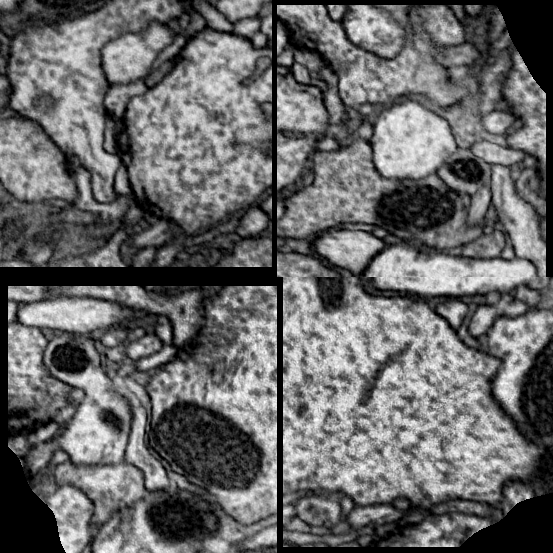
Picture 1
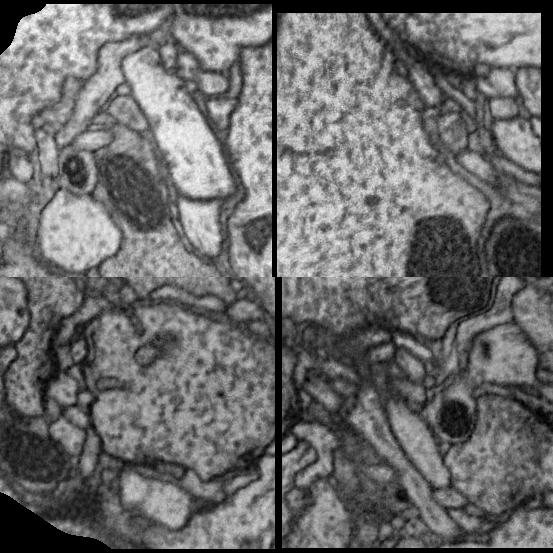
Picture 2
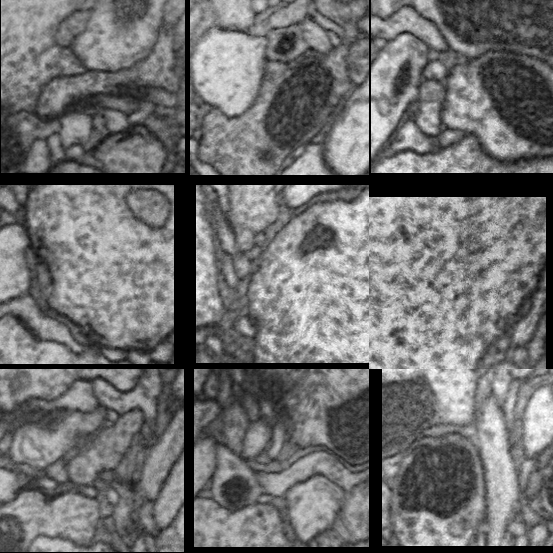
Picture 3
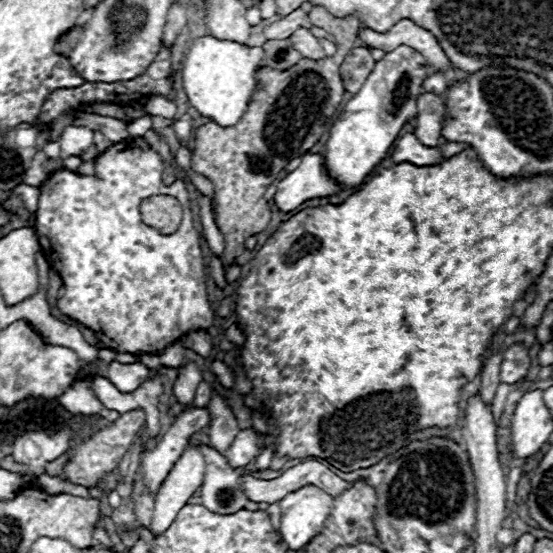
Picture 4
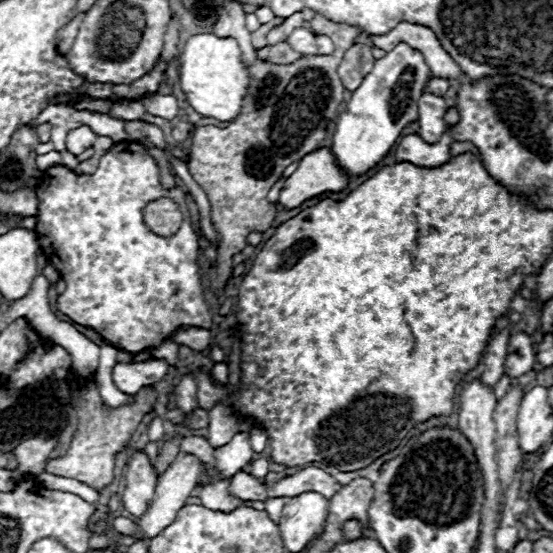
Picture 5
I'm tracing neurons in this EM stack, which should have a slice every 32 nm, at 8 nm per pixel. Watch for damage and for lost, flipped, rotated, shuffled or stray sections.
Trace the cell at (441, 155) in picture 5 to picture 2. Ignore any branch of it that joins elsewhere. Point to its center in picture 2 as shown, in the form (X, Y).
(220, 109)

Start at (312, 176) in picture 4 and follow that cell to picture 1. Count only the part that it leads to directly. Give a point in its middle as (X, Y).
(352, 251)

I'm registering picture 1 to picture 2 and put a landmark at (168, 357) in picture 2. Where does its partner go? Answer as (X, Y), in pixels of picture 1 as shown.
(254, 131)

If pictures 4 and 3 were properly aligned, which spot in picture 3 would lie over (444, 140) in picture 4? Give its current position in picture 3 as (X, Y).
(446, 128)

